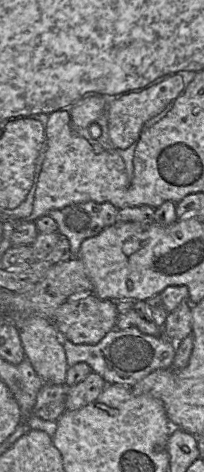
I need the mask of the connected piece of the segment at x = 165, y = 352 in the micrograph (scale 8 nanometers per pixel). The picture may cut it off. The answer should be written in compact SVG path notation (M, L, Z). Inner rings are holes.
M135 327L109 331L97 344L74 344L62 337L69 367L85 362L92 371L99 374L107 384L120 384L132 387L150 373L172 366L176 350L171 340L165 336L152 336L142 333Z

